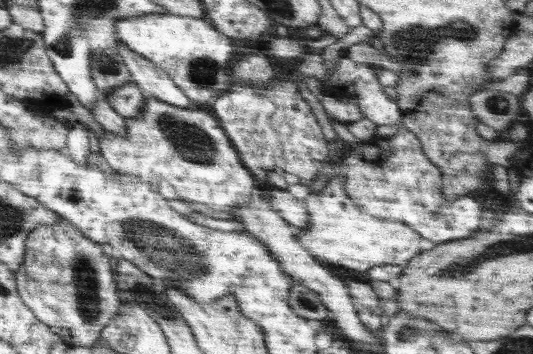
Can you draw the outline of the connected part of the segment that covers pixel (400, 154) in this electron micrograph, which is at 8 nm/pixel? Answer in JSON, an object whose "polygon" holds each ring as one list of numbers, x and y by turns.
{"polygon":[[401,129,397,134,387,139,374,138,349,152,349,155,342,157,341,161,334,159,332,168,328,170,339,170,339,172,329,172,325,180,316,181,311,194,320,193,333,178,331,174,339,174,335,177,343,177,345,182,345,193,357,204,363,213,372,215,375,218,384,220,401,221,412,226,423,238,431,240,435,244,447,241,456,241,471,237,480,223,480,202,474,194,456,198,448,201,442,193,442,172,425,155,421,148,420,140,407,130]]}

